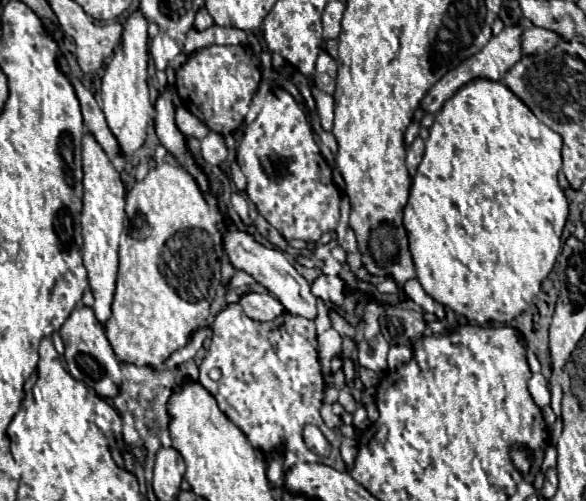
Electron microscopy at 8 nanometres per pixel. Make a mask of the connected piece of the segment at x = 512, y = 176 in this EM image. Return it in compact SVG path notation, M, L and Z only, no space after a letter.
M486 79L472 81L464 85L450 101L444 103L442 111L436 115L430 127L430 137L425 140L422 163L418 165L418 173L410 189L410 199L408 205L404 207L404 227L410 241L410 253L414 259L416 281L422 285L428 297L444 305L446 309L464 315L468 321L476 321L480 325L488 321L510 323L533 304L536 295L540 293L542 281L552 273L554 263L562 251L562 241L558 237L554 225L554 211L552 211L554 205L560 205L560 219L568 217L568 201L558 185L558 173L562 171L560 151L562 151L562 137L558 137L558 133L554 133L550 127L542 125L542 121L538 121L538 117L518 97L514 97L514 93L510 93L510 89L506 89L506 85L500 81L486 81Z

